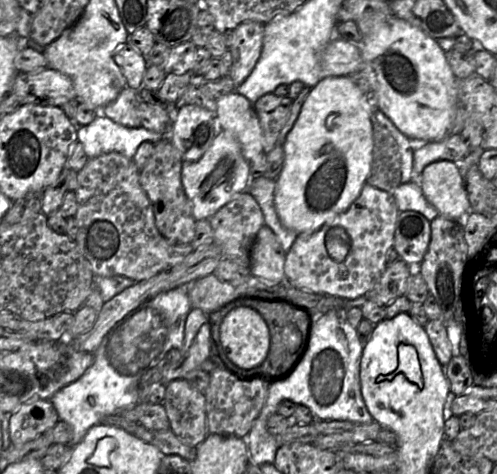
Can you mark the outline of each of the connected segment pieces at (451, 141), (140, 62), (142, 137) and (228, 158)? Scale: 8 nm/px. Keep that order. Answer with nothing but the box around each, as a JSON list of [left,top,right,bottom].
[[412,134,469,175],[113,41,147,90],[77,114,170,159],[181,129,251,219]]

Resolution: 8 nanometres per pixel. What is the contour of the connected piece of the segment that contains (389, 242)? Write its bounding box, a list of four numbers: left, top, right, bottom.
[285,183,399,300]

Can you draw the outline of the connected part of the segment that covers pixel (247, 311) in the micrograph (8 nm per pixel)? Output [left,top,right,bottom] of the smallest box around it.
[220,307,270,368]

